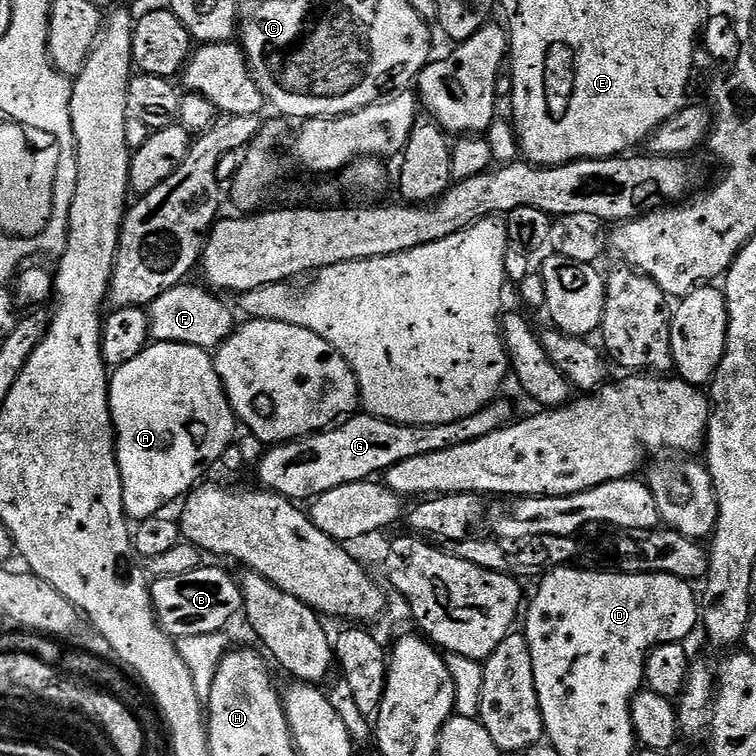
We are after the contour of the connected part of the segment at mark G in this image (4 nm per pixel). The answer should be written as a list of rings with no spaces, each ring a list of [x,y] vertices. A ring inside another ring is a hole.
[[[497,398],[490,404],[478,409],[473,416],[455,420],[449,424],[395,424],[377,416],[352,414],[341,419],[337,428],[328,428],[325,432],[309,431],[307,436],[299,436],[297,440],[286,440],[283,444],[269,447],[258,463],[260,470],[259,483],[269,492],[276,492],[293,502],[311,501],[326,494],[326,490],[334,490],[334,486],[342,486],[359,480],[370,480],[387,473],[398,462],[406,462],[406,458],[419,458],[422,454],[438,454],[438,450],[450,450],[454,446],[462,446],[466,442],[474,442],[478,438],[486,438],[486,434],[494,434],[499,428],[506,428],[513,423],[512,404],[503,398]]]

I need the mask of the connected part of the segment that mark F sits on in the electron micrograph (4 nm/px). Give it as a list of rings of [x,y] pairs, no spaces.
[[[181,282],[163,294],[148,308],[148,321],[152,331],[151,339],[161,344],[185,344],[215,350],[220,343],[231,336],[238,320],[223,304],[219,295],[213,294],[207,287]]]

